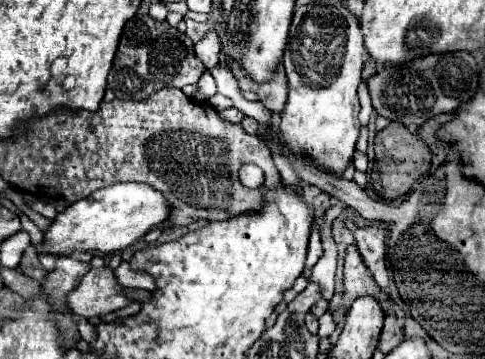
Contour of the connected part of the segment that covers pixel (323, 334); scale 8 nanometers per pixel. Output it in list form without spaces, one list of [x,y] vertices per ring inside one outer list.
[[[327,310],[321,318],[319,318],[319,338],[327,338],[327,336],[331,336],[331,332],[335,330],[335,320],[333,320],[333,314],[331,314],[331,310]]]

